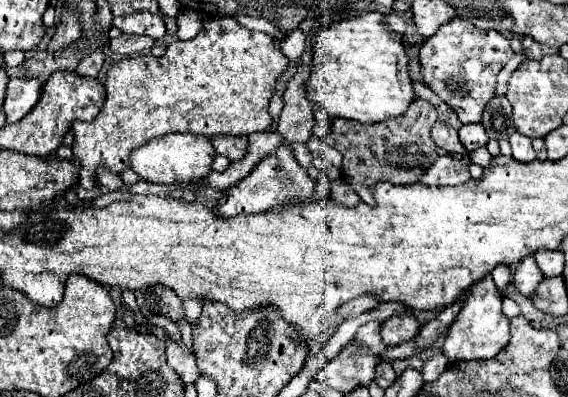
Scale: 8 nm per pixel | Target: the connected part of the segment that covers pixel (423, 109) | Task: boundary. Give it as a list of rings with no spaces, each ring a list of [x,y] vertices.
[[[416,99],[404,115],[372,125],[348,119],[334,119],[332,133],[326,135],[322,141],[342,153],[344,181],[356,191],[356,195],[364,203],[374,205],[372,197],[372,191],[376,187],[374,183],[378,181],[388,181],[394,185],[416,183],[432,167],[432,163],[436,163],[438,159],[436,143],[430,137],[430,129],[436,123],[436,117],[438,113],[432,107],[432,103]]]

